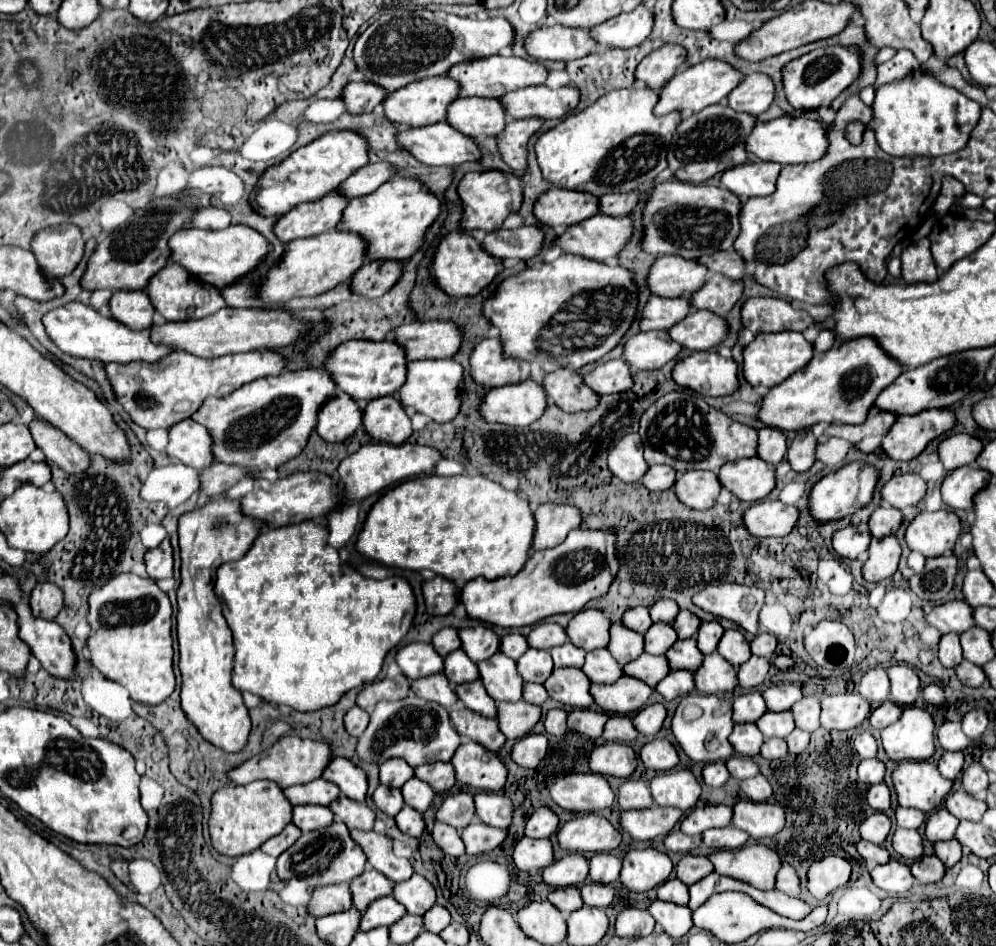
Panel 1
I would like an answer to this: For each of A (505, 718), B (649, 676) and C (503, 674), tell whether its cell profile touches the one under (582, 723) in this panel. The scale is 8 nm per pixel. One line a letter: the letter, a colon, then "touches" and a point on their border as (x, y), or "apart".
A: apart
B: apart
C: apart

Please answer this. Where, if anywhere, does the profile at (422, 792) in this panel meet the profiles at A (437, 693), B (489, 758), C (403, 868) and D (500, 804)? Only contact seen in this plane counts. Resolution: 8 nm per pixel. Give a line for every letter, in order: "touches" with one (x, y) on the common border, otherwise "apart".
A: apart
B: apart
C: apart
D: apart

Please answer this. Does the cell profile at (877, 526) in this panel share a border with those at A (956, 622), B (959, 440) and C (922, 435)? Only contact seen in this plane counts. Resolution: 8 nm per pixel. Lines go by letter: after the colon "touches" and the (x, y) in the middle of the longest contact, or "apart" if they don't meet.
A: apart
B: apart
C: apart

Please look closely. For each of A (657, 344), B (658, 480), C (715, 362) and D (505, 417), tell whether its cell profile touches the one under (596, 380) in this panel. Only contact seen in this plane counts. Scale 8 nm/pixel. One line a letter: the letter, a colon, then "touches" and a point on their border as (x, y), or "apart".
A: touches (628, 364)
B: apart
C: apart
D: apart

